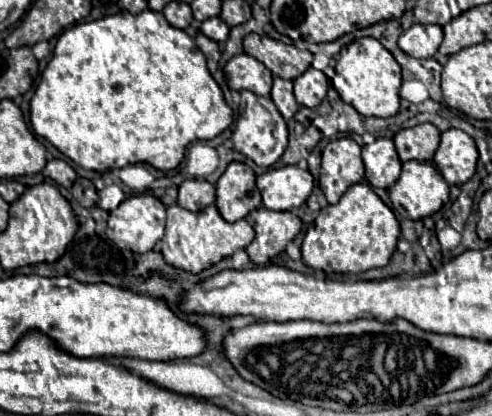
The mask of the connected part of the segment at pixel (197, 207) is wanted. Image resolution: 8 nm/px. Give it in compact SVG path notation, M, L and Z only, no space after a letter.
M186 179L178 189L178 205L188 211L202 211L216 199L216 189L204 179Z

